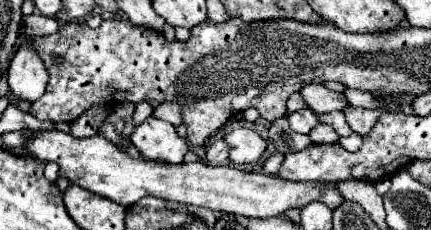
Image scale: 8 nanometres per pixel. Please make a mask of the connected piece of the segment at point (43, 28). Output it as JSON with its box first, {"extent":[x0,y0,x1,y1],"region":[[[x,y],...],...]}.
{"extent":[21,16,59,38],"region":[[[25,16],[23,18],[23,28],[21,32],[27,38],[39,38],[39,36],[49,36],[53,32],[59,30],[59,22],[55,18],[47,18],[47,16]]]}

